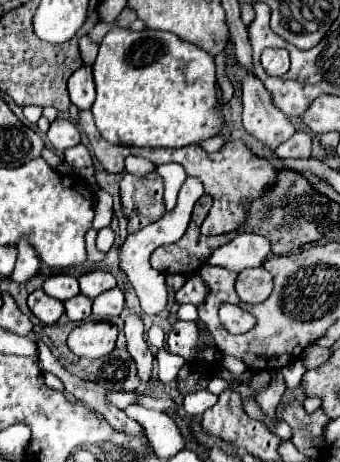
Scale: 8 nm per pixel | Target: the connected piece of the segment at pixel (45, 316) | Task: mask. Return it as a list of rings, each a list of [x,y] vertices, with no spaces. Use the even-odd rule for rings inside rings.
[[[35,290],[29,300],[29,310],[43,322],[43,324],[53,324],[59,320],[59,316],[63,314],[63,302],[47,296],[43,290]]]

